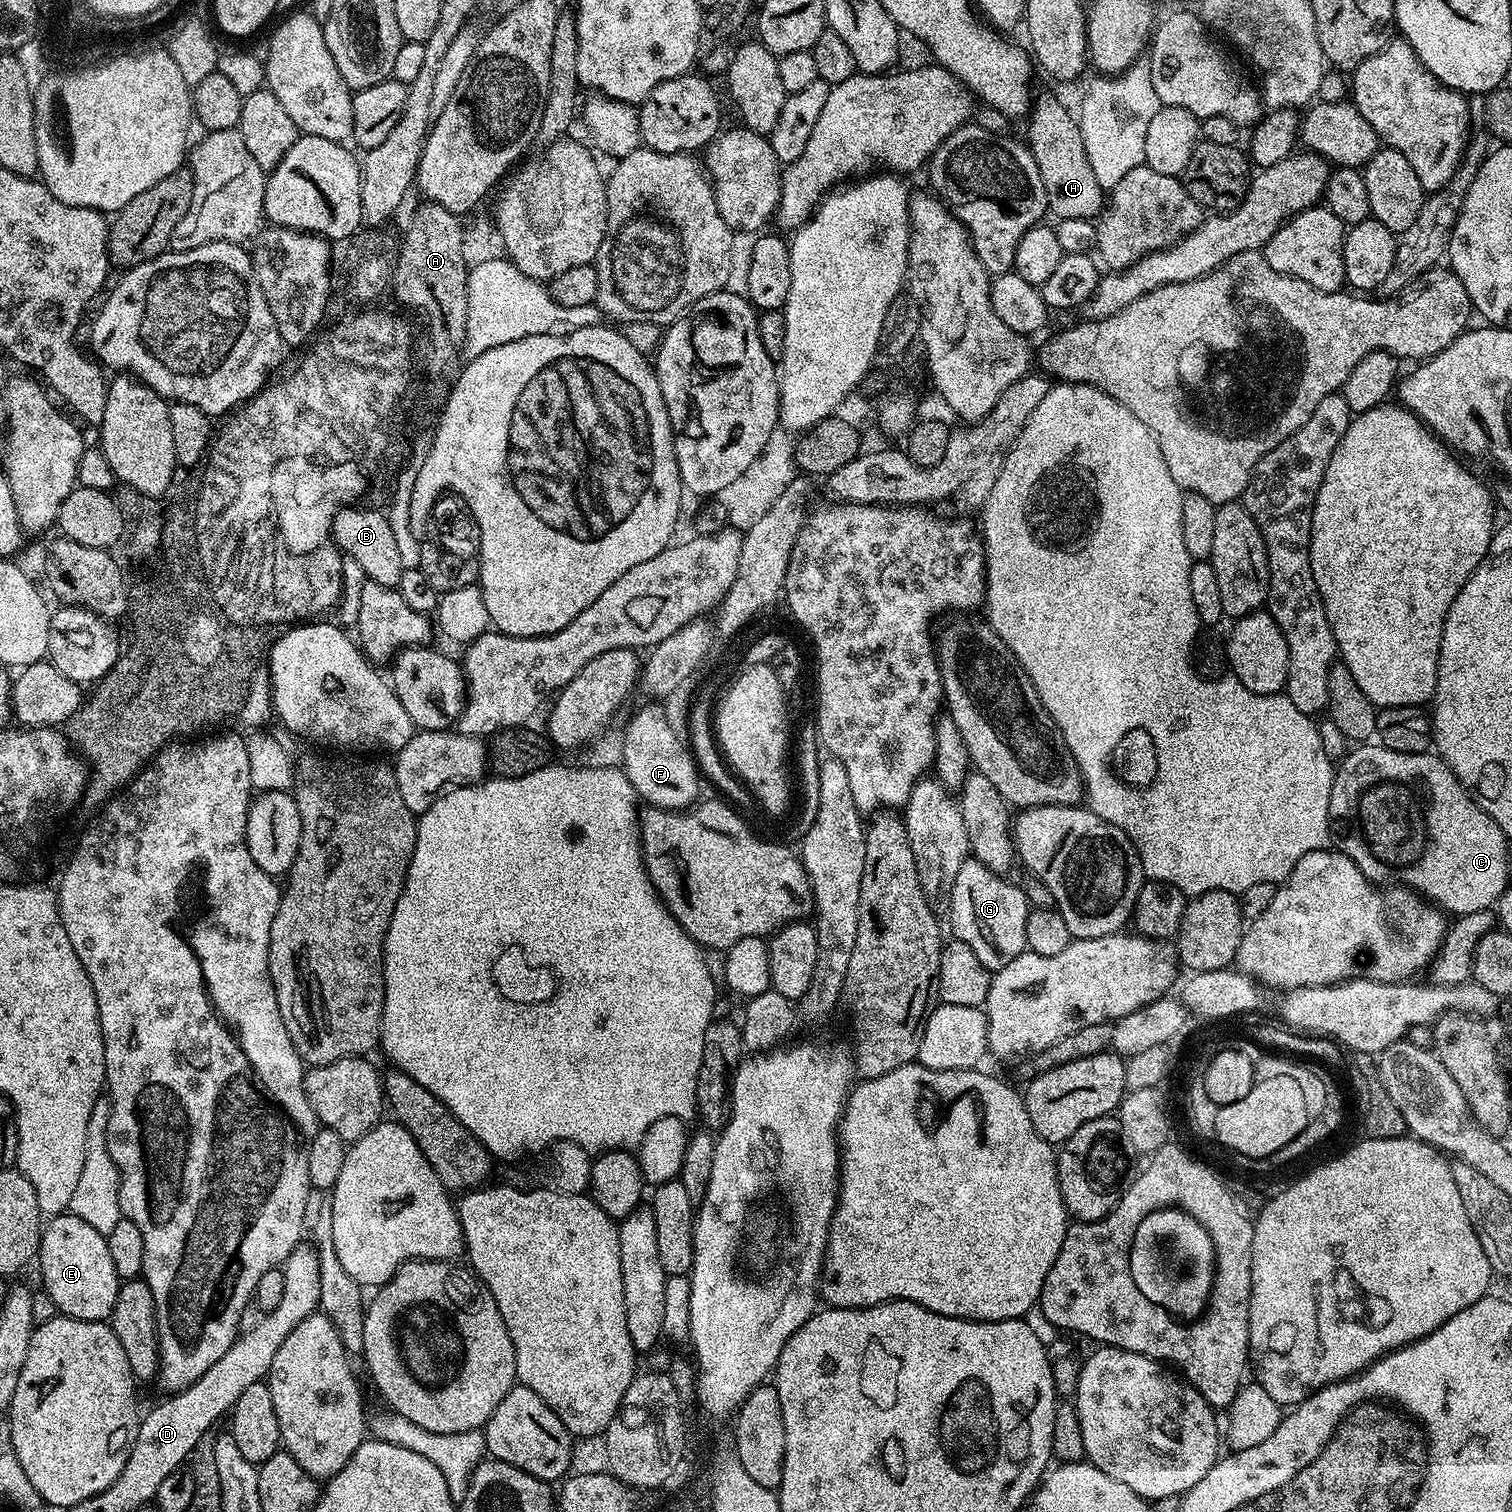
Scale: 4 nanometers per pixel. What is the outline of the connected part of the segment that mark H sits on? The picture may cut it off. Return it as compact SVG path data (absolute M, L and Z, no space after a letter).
M1039 91L1033 99L1026 123L1028 123L1026 140L1042 176L1049 213L1054 214L1053 217L1059 220L1095 219L1103 211L1106 198L1104 193L1102 194L1103 185L1090 166L1079 121L1073 118L1052 93Z

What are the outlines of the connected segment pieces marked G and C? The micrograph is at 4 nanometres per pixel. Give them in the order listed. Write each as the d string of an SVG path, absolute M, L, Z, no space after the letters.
M969 858L962 862L958 874L950 881L947 900L951 935L966 942L966 946L974 950L978 962L982 962L989 972L1000 972L1026 951L1026 918L1030 911L1028 896L1001 873L987 868L981 860Z
M1372 742L1365 743L1363 746L1353 747L1344 759L1339 761L1332 778L1328 830L1335 851L1350 857L1354 862L1354 866L1358 866L1358 870L1362 870L1362 874L1367 880L1372 881L1377 886L1387 885L1387 880L1396 880L1392 882L1419 894L1425 901L1431 902L1435 907L1451 914L1453 917L1489 911L1510 884L1510 880L1508 880L1510 870L1506 866L1506 854L1510 851L1510 842L1502 834L1498 822L1494 822L1494 818L1490 818L1490 814L1486 814L1475 804L1472 800L1472 795L1462 787L1455 774L1435 754L1422 752L1418 754L1402 754L1383 746L1377 746Z

